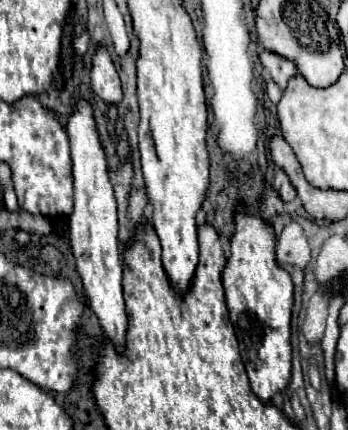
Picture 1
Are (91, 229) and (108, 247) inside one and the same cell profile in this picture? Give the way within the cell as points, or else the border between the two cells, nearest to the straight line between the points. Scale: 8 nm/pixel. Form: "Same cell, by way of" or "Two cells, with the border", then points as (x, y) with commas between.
Same cell, by way of (103, 233)

